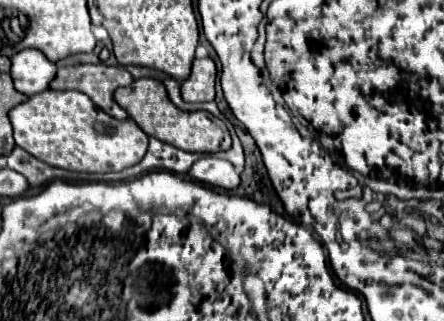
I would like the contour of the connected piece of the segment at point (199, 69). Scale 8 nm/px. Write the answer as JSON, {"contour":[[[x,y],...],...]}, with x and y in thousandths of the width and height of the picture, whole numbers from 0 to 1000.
{"contour":[[[477,181],[437,187],[432,231],[410,255],[410,312],[414,318],[473,318],[482,312],[482,249],[486,206]]]}

